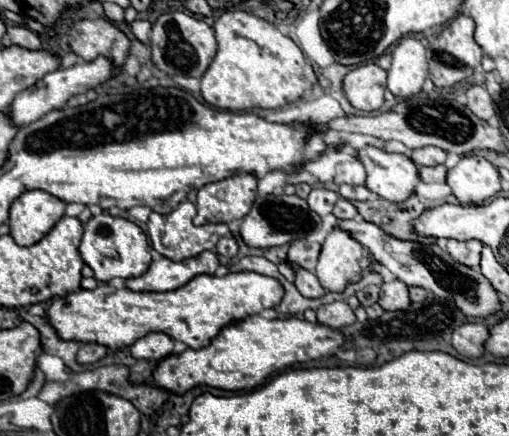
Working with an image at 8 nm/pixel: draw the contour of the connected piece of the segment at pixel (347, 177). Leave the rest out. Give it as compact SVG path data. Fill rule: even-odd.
M344 162L336 166L336 184L350 184L350 186L362 186L366 182L366 170L360 162Z

